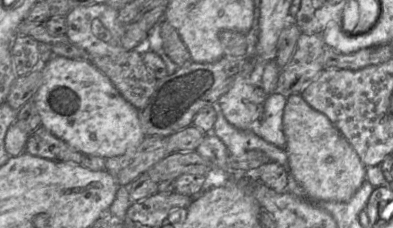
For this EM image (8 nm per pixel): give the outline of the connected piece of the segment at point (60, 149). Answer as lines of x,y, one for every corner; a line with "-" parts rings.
39,126
30,133
25,152
31,155
81,165
83,153
75,150
45,127

